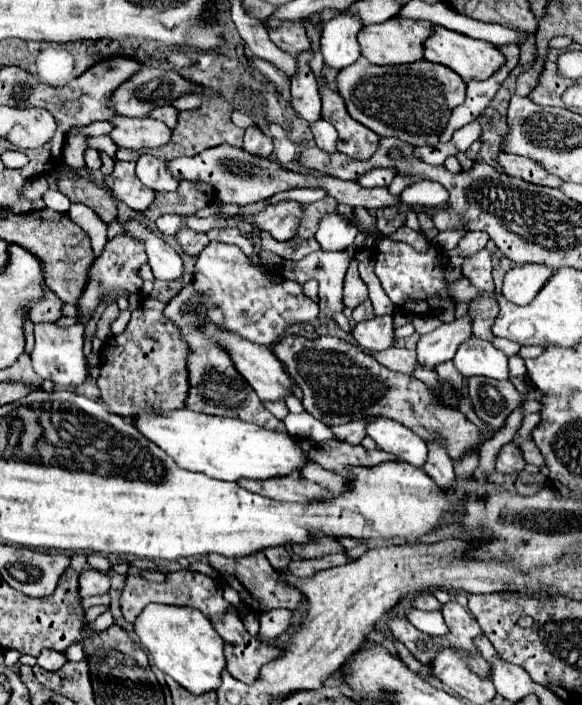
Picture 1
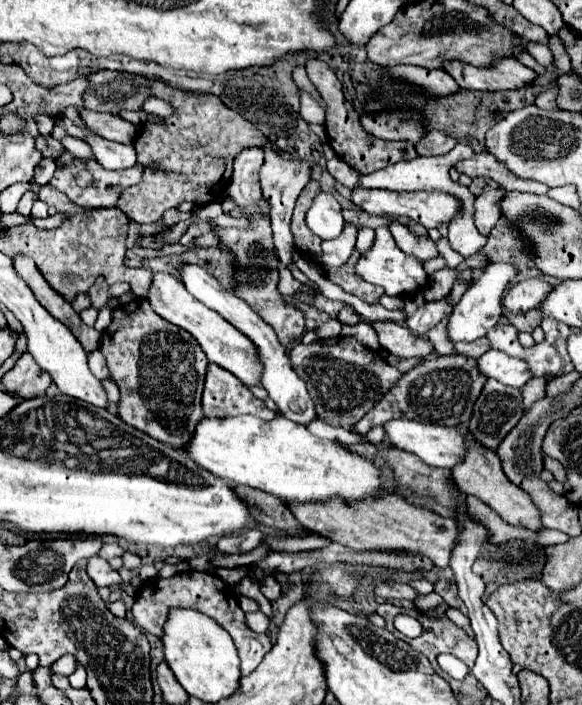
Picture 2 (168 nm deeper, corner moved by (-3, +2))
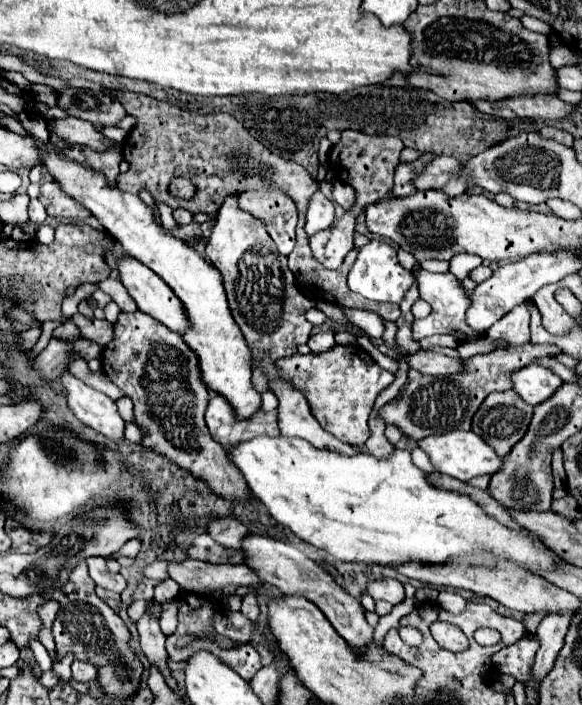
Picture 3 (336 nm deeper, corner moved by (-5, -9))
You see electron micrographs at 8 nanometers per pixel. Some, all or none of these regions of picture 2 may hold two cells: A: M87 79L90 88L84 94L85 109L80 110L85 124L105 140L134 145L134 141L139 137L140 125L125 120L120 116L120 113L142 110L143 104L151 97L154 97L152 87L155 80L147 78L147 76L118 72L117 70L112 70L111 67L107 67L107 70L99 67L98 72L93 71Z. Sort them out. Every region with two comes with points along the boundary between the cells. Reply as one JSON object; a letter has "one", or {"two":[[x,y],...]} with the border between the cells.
{"A":{"two":[[85,109],[106,111],[119,115]]}}

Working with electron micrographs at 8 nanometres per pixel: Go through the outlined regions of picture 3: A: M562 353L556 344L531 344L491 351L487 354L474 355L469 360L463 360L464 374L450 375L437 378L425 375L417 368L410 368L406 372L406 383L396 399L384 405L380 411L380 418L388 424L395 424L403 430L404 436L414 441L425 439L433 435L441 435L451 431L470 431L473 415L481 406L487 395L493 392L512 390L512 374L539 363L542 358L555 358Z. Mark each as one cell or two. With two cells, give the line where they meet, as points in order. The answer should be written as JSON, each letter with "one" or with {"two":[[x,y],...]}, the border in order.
{"A":"one"}

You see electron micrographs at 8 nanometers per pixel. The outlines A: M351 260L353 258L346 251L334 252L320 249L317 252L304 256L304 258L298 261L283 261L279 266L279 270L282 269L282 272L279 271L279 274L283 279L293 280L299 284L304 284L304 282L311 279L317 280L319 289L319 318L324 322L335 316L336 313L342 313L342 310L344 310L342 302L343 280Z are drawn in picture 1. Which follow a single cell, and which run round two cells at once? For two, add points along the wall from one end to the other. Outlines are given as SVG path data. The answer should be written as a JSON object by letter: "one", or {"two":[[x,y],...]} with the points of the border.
{"A":"one"}

